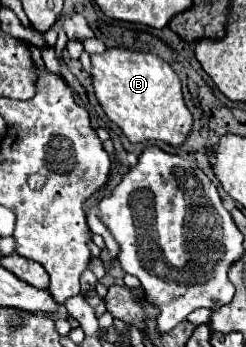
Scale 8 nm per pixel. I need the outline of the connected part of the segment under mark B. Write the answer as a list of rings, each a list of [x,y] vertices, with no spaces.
[[[107,48],[103,54],[91,54],[91,78],[101,108],[133,144],[161,140],[179,146],[185,142],[193,118],[183,102],[181,80],[165,60],[151,52]]]

